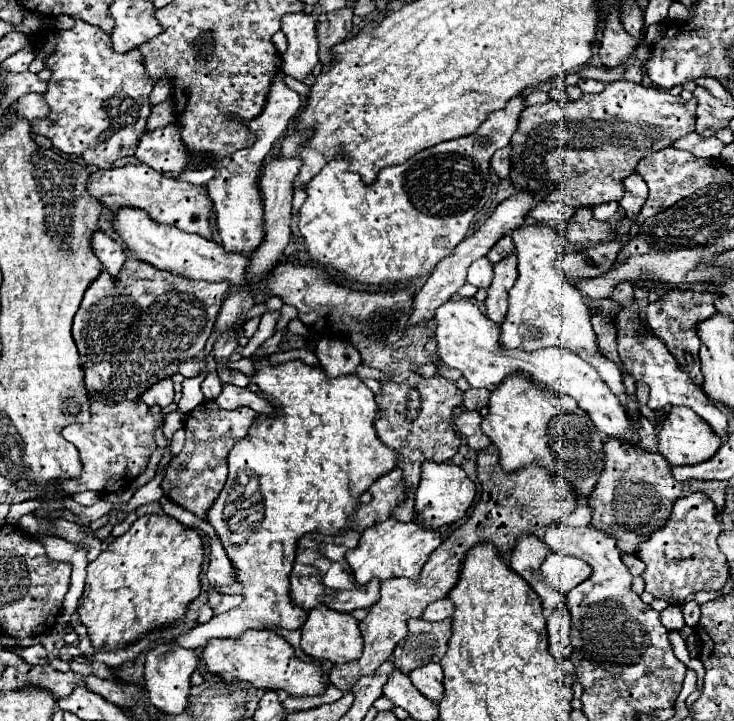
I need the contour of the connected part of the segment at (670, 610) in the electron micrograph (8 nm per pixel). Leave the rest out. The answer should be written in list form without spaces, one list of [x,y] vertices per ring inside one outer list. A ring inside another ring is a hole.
[[[668,606],[664,612],[660,612],[660,620],[668,630],[682,630],[686,626],[680,606]]]

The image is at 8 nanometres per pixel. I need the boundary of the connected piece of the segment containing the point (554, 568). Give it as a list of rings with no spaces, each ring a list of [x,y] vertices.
[[[550,552],[540,566],[540,572],[544,580],[552,584],[558,592],[568,594],[572,588],[576,588],[592,574],[592,568],[580,558]]]

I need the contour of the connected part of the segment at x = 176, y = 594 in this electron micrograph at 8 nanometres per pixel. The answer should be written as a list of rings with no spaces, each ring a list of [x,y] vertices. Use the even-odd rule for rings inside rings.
[[[140,516],[124,536],[112,540],[108,548],[86,568],[88,578],[78,604],[78,620],[86,626],[92,646],[98,650],[126,648],[128,644],[142,640],[158,628],[166,628],[178,620],[184,620],[188,604],[200,594],[198,574],[202,558],[204,548],[198,530],[186,528],[170,516]]]

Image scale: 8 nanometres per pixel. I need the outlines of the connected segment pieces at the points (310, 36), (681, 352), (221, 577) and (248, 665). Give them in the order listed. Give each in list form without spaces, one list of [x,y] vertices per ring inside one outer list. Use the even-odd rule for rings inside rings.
[[[286,14],[282,18],[282,32],[288,38],[288,50],[282,54],[282,72],[304,80],[318,64],[316,22],[310,14]]]
[[[672,288],[660,300],[648,304],[646,310],[644,310],[644,320],[646,320],[648,328],[654,334],[658,334],[658,338],[662,338],[666,348],[678,360],[680,368],[684,372],[688,372],[688,376],[698,386],[702,386],[704,378],[702,378],[702,372],[700,372],[700,358],[698,358],[700,340],[698,340],[698,334],[696,334],[696,324],[700,324],[700,320],[708,320],[710,316],[716,314],[716,308],[714,308],[716,298],[718,298],[718,294],[712,294],[712,292],[696,292],[696,290],[690,290],[690,288]],[[686,354],[692,356],[690,366],[686,364]]]
[[[220,540],[210,542],[210,566],[208,566],[208,580],[212,586],[220,584],[234,584],[234,568],[220,544]]]
[[[250,630],[246,632],[242,638],[238,640],[210,640],[206,648],[202,648],[202,660],[206,662],[208,672],[220,676],[222,682],[248,682],[254,688],[262,688],[262,690],[286,690],[290,696],[316,696],[322,690],[326,690],[326,686],[330,684],[328,674],[322,668],[322,662],[304,662],[300,658],[296,658],[294,648],[276,632],[272,630]]]

